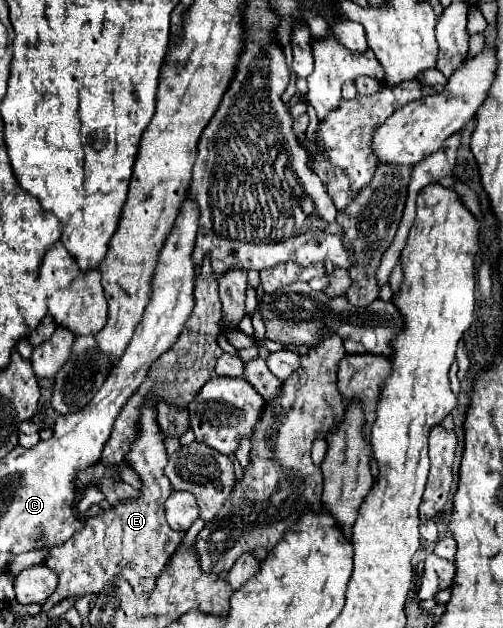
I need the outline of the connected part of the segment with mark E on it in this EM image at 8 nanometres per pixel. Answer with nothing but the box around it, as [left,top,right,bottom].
[42,404,184,612]

